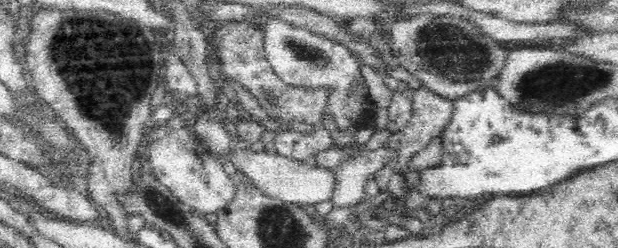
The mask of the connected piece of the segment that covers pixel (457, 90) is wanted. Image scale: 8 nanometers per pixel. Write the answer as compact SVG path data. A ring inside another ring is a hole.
M416 67L413 73L417 80L428 91L440 95L440 97L447 98L448 100L458 100L470 93L476 88L484 87L483 82L476 81L476 83L464 83L462 81L450 81L442 76L437 76L427 71L420 70Z

